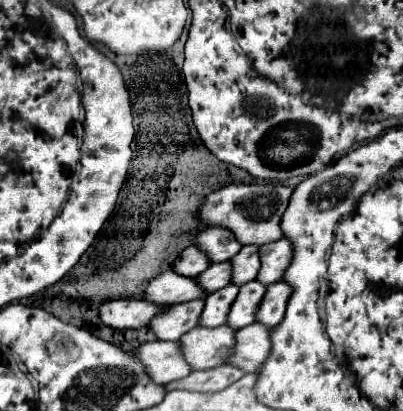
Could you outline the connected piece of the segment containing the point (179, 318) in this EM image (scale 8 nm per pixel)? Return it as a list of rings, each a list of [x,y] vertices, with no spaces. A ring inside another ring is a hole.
[[[194,299],[188,303],[172,305],[168,307],[168,311],[152,319],[152,331],[158,339],[180,341],[184,333],[198,327],[202,309],[204,309],[204,299]]]

